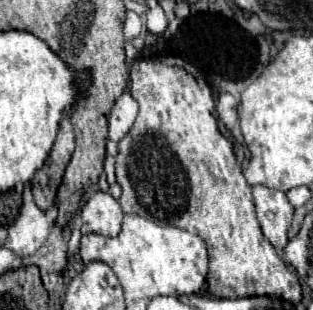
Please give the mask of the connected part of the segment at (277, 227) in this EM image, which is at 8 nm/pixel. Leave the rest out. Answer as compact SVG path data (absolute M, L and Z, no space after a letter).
M254 185L252 195L254 195L256 215L258 215L264 237L278 251L282 251L284 245L288 243L286 233L294 217L294 207L288 203L286 193L264 187L264 185Z

